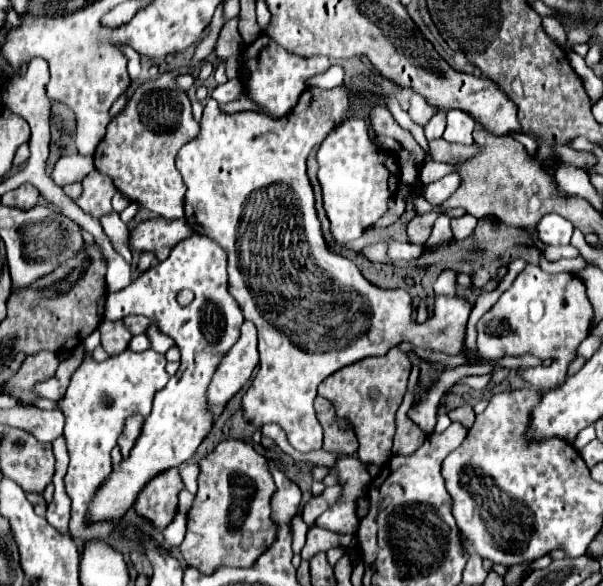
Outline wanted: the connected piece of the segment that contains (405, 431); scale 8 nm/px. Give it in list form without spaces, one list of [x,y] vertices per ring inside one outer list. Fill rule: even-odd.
[[[413,366],[407,385],[406,396],[403,398],[402,406],[398,408],[398,414],[396,414],[396,436],[394,436],[392,454],[400,454],[400,456],[412,454],[426,440],[426,434],[412,420],[408,420],[408,416],[406,416],[406,412],[412,408],[414,388],[418,383],[419,373],[419,366]]]

